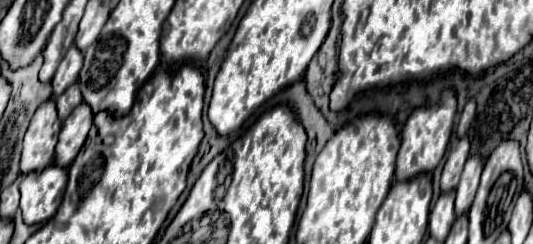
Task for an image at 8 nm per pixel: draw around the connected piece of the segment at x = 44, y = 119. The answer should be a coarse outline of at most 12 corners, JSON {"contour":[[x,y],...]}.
{"contour":[[55,101],[33,115],[23,139],[21,173],[53,163],[61,123]]}

